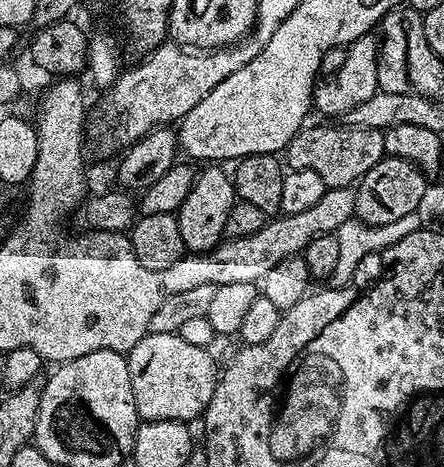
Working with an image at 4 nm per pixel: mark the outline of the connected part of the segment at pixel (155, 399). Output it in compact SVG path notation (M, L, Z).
M148 331L147 335L126 353L129 366L129 382L133 390L133 402L139 411L140 421L148 420L182 420L184 422L198 421L204 410L209 406L209 398L213 398L215 383L219 381L220 369L215 368L215 360L212 353L201 346L193 346L185 342L174 332L169 334L157 334Z

